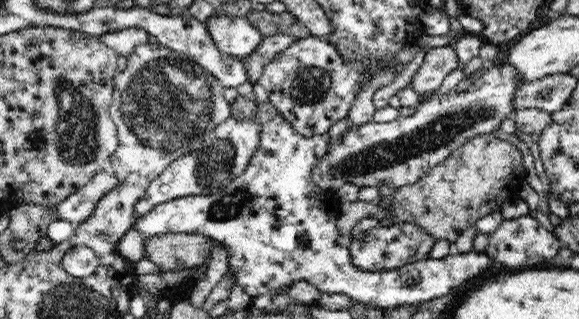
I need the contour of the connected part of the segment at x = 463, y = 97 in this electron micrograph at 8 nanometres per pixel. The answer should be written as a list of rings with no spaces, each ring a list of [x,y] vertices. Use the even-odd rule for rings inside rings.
[[[489,67],[484,74],[461,92],[427,98],[410,117],[390,123],[369,122],[353,127],[333,145],[311,169],[313,185],[328,193],[346,183],[358,187],[390,187],[398,189],[421,181],[426,173],[444,163],[456,149],[472,137],[484,136],[500,129],[504,119],[514,117],[512,97],[522,83],[522,74],[514,67]]]

